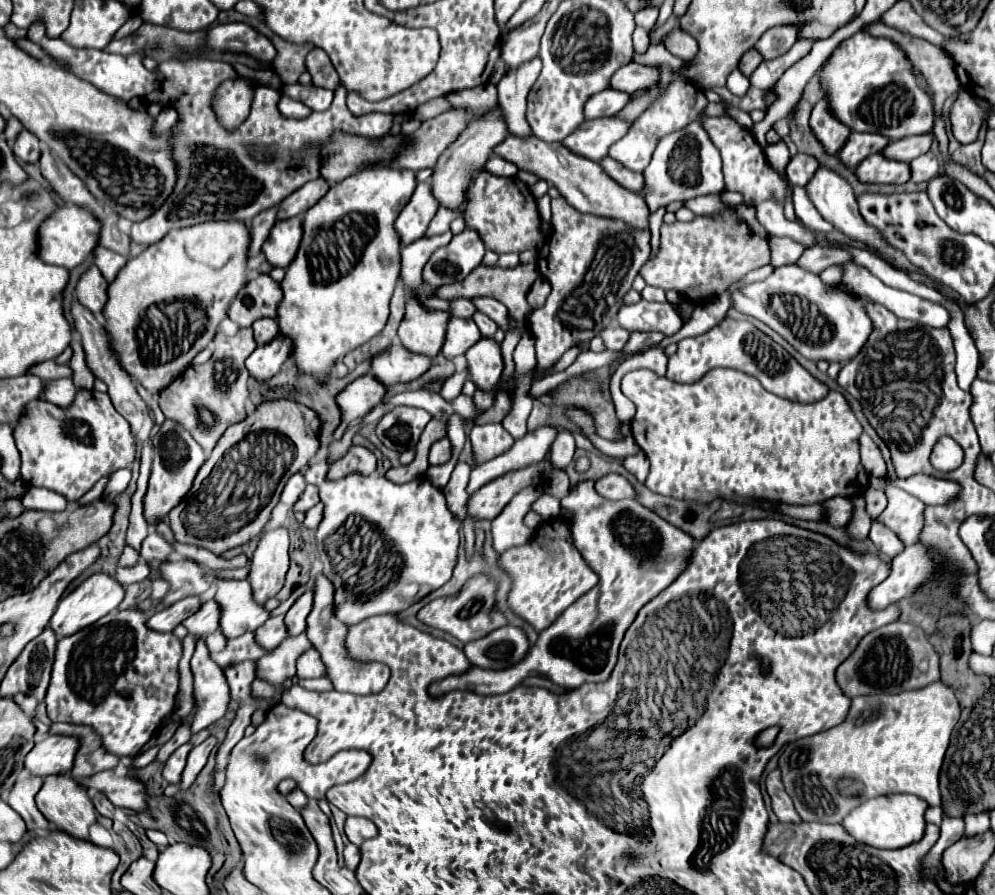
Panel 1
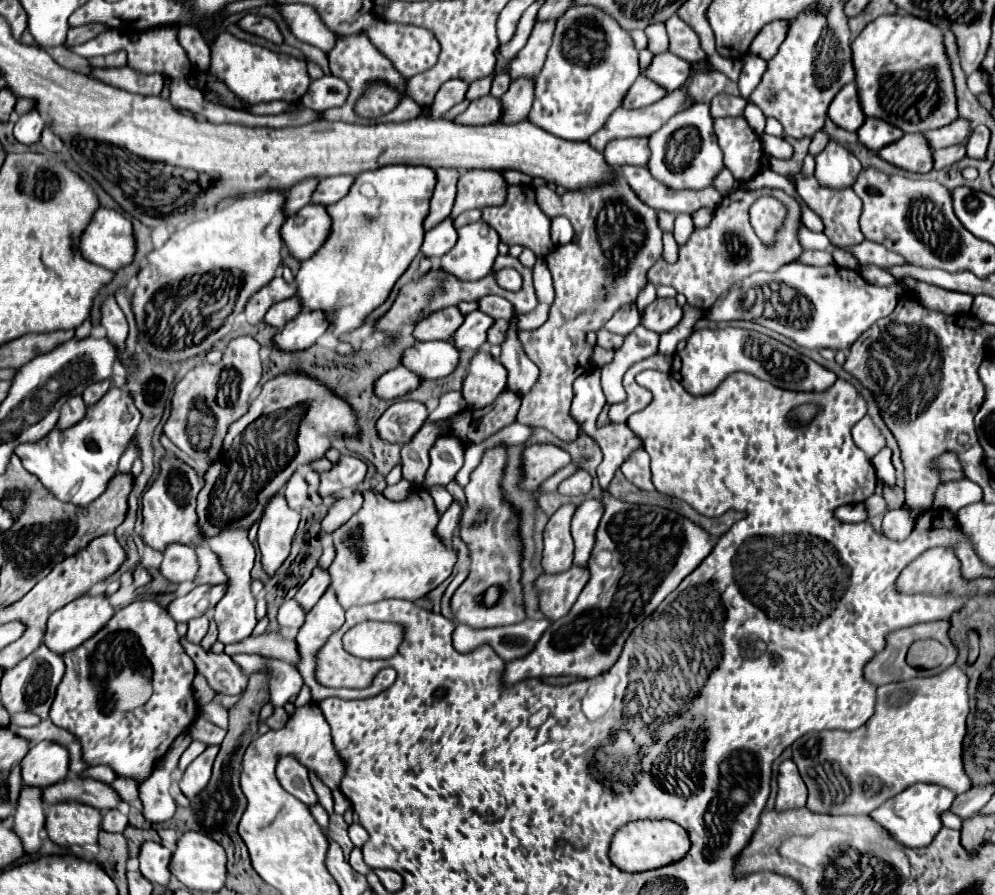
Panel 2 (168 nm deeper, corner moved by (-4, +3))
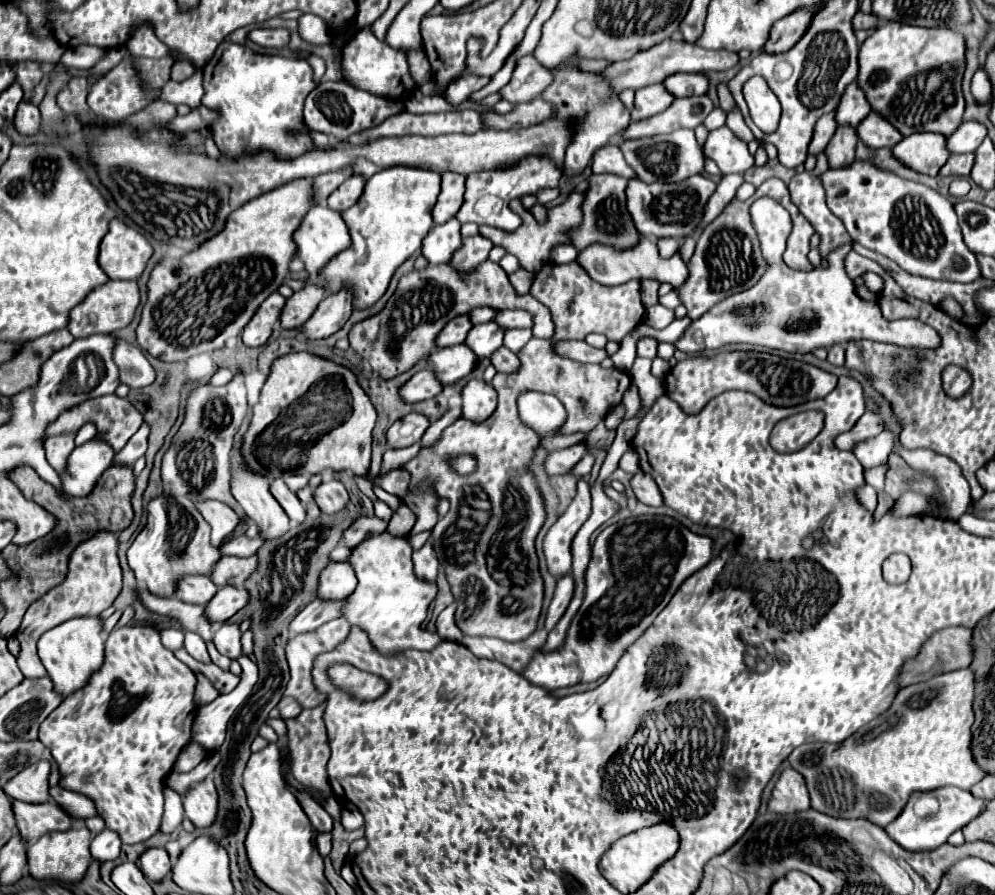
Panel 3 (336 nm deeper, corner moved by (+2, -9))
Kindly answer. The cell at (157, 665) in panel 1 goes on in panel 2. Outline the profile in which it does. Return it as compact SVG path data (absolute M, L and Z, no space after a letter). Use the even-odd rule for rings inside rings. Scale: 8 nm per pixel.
M134 600L130 606L118 610L114 618L104 626L104 630L96 634L96 638L90 638L88 642L84 642L80 650L72 654L64 654L64 662L66 662L66 674L56 690L56 698L50 708L50 720L58 728L64 728L78 738L78 742L82 744L82 760L86 762L86 766L104 764L104 766L110 766L116 772L116 776L130 778L136 784L142 784L152 774L160 758L168 752L170 744L180 734L188 732L190 724L196 720L196 714L198 714L198 704L192 694L192 680L196 676L196 666L180 646L176 622L154 600ZM142 666L146 666L152 672L152 678L150 678L152 696L148 700L148 710L140 706L130 712L122 712L116 708L110 682L124 668L128 668L128 672L136 672Z

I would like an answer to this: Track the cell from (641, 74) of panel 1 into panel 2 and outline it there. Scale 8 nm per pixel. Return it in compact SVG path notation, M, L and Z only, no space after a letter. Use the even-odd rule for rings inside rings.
M664 52L654 56L652 64L648 66L648 70L644 72L646 78L652 78L654 82L660 82L660 86L664 86L668 92L680 88L688 76L692 72L692 64L672 52Z

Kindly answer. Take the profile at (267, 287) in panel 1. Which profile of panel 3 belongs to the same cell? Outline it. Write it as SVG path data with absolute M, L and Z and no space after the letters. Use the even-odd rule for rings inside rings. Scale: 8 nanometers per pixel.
M274 292L274 294L270 294L260 304L260 308L252 316L252 320L242 330L242 340L244 340L246 346L252 346L254 348L254 346L264 346L266 344L266 340L272 334L274 324L278 322L278 314L280 314L284 302L286 300L278 292Z

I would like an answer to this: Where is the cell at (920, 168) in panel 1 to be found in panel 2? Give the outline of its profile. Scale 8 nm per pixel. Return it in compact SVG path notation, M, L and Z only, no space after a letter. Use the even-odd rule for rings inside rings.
M958 144L958 146L950 146L950 148L942 148L934 152L934 170L942 170L952 166L954 162L962 160L966 156L966 144Z

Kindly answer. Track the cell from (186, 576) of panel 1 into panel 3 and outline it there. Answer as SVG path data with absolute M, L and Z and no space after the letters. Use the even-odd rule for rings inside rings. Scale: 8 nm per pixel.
M222 556L210 570L210 580L216 586L242 586L244 580L256 570L258 558L236 558L236 556Z

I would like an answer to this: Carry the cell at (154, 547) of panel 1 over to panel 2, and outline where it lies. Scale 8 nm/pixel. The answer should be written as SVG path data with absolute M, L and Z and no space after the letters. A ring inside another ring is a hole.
M180 544L168 546L168 550L164 552L164 560L160 564L160 572L174 584L196 580L198 558L196 558L194 548L180 546Z

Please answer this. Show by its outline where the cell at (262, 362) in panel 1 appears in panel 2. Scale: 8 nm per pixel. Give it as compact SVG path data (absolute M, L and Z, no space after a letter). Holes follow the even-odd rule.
M302 310L292 322L288 322L274 338L274 344L288 352L288 350L304 350L312 346L326 330L330 322L322 310Z

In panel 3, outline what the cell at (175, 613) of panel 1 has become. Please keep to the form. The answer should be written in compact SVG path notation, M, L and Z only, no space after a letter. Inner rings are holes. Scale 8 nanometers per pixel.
M224 586L220 588L214 598L204 606L204 616L210 622L226 622L232 614L236 614L248 602L248 592L244 588Z

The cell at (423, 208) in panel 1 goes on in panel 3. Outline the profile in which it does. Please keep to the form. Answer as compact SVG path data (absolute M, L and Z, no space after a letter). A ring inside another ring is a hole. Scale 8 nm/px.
M446 172L442 174L442 190L438 196L438 202L434 206L434 224L444 224L450 218L456 216L456 212L460 210L462 202L464 202L464 176L462 174L454 174L454 172Z

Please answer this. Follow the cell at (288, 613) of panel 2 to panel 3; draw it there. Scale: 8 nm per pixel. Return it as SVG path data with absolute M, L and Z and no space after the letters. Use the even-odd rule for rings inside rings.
M314 600L314 602L310 602L290 622L290 626L288 626L290 634L294 636L294 634L300 634L300 632L310 632L310 630L318 628L320 624L338 618L342 604L344 604L342 600L340 602L326 602L326 600Z

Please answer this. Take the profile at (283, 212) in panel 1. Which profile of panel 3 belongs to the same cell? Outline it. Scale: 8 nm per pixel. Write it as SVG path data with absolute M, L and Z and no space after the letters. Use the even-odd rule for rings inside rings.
M350 176L342 186L338 186L338 190L334 190L334 194L330 194L328 208L336 212L350 208L360 198L364 184L366 180L362 176Z

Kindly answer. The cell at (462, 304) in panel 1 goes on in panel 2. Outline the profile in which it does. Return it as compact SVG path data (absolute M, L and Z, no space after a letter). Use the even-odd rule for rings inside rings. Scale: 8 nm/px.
M484 296L482 300L478 300L478 304L480 304L480 310L492 314L492 318L512 320L514 314L516 314L514 306L506 298L502 298L502 296Z

